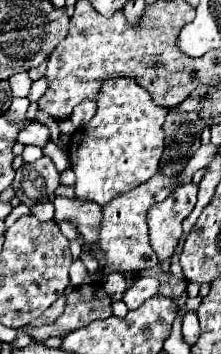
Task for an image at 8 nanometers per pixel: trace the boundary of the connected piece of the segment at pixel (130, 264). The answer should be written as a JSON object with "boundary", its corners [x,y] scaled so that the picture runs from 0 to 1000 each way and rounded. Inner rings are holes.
{"boundary":[[[819,486],[792,492],[792,503],[756,503],[747,492],[710,492],[674,514],[620,525],[611,537],[593,537],[575,548],[538,548],[484,582],[466,582],[466,627],[457,627],[457,655],[448,655],[448,689],[457,689],[457,706],[484,718],[484,734],[493,734],[493,751],[457,757],[466,774],[665,763],[665,757],[692,757],[719,746],[710,718],[674,695],[665,599],[692,576],[738,571],[756,554],[774,554],[774,542],[810,520],[810,508],[819,508]]]}

